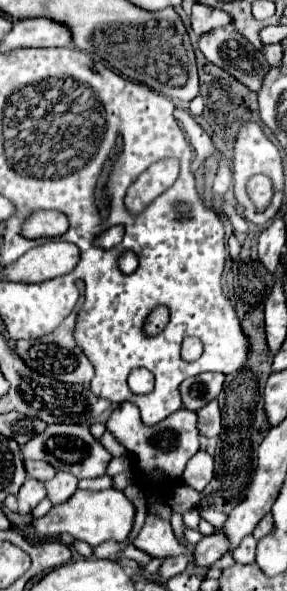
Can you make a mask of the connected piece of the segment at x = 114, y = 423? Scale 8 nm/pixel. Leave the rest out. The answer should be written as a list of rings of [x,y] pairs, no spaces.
[[[123,402],[109,416],[107,430],[111,434],[115,434],[115,438],[119,438],[119,442],[137,458],[137,466],[143,472],[145,480],[149,480],[147,470],[161,468],[169,476],[171,484],[181,482],[181,474],[183,474],[187,462],[191,460],[191,456],[195,456],[199,452],[197,414],[187,408],[181,408],[179,412],[171,414],[169,418],[165,418],[163,422],[159,422],[155,426],[143,426],[143,422],[139,418],[139,408],[131,402]]]

